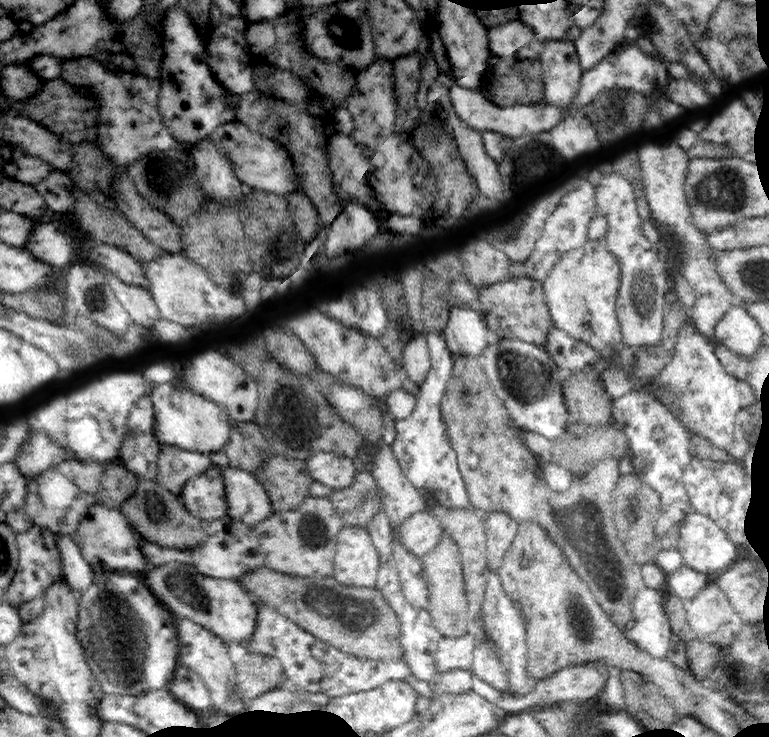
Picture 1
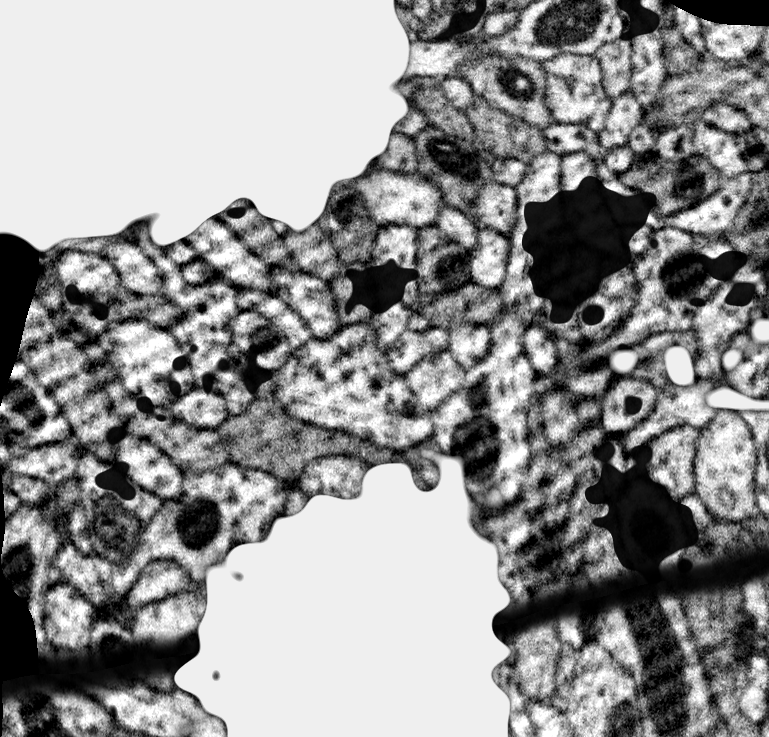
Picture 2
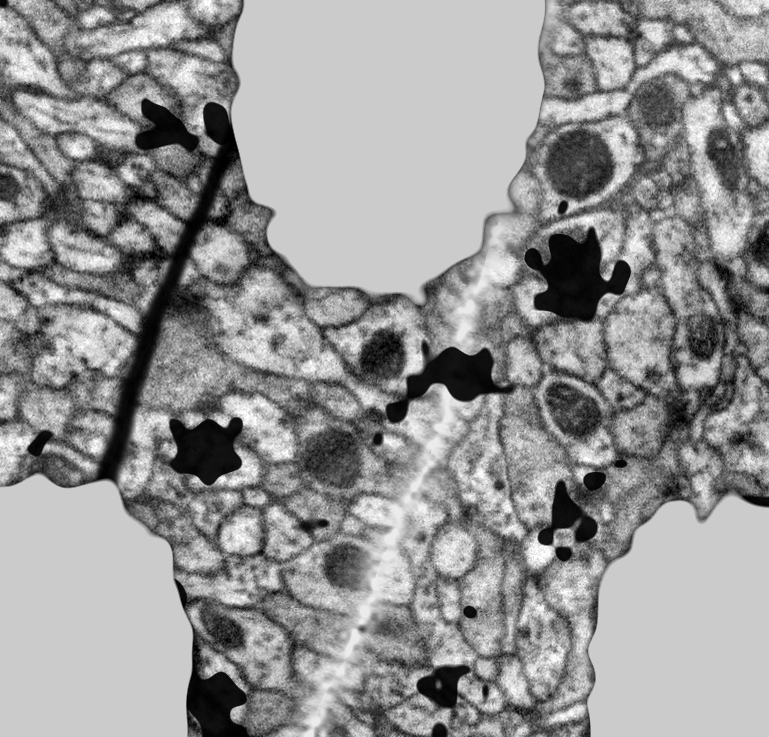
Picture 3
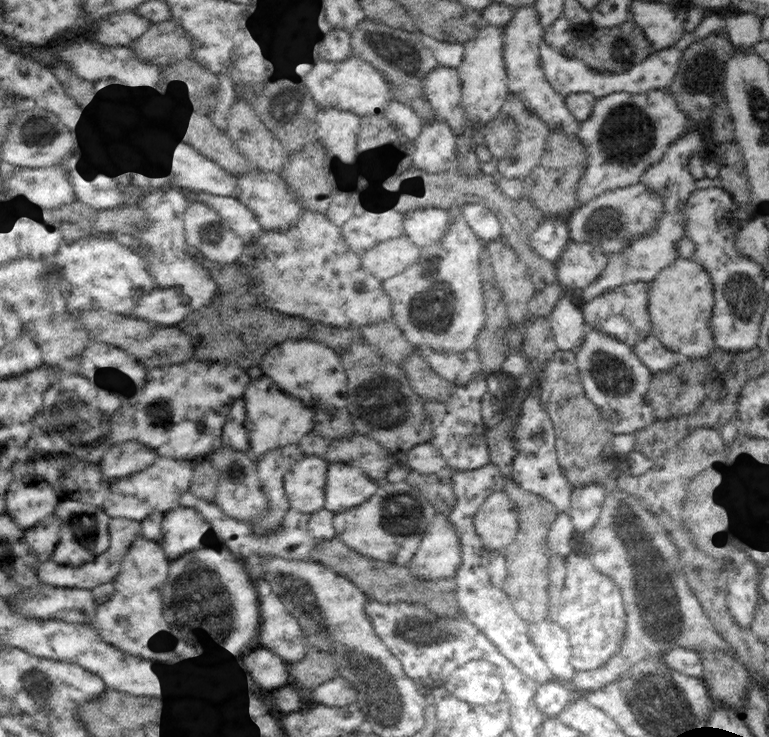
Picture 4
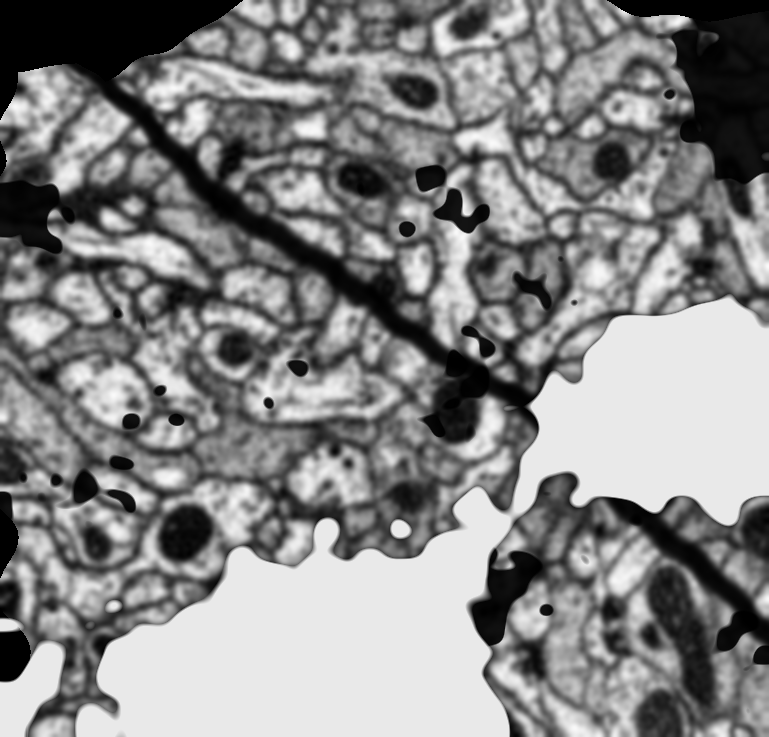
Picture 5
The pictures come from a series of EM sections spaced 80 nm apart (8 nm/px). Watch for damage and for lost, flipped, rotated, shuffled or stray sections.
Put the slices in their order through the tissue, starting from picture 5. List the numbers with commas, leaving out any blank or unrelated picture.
5, 2, 4, 3, 1

